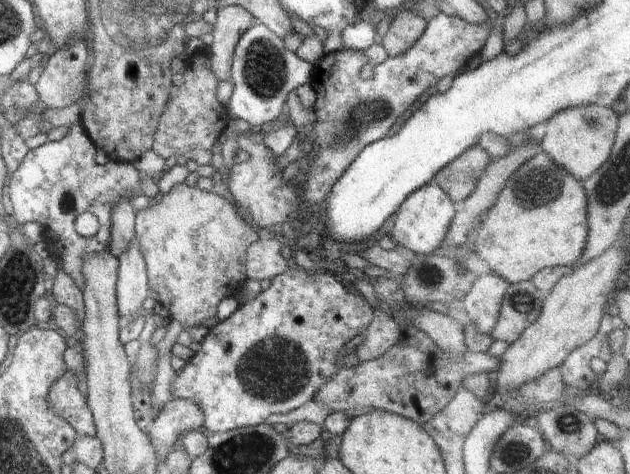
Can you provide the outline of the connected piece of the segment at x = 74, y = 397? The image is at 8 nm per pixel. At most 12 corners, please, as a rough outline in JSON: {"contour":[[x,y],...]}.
{"contour":[[72,370],[50,386],[47,402],[78,436],[97,432]]}

